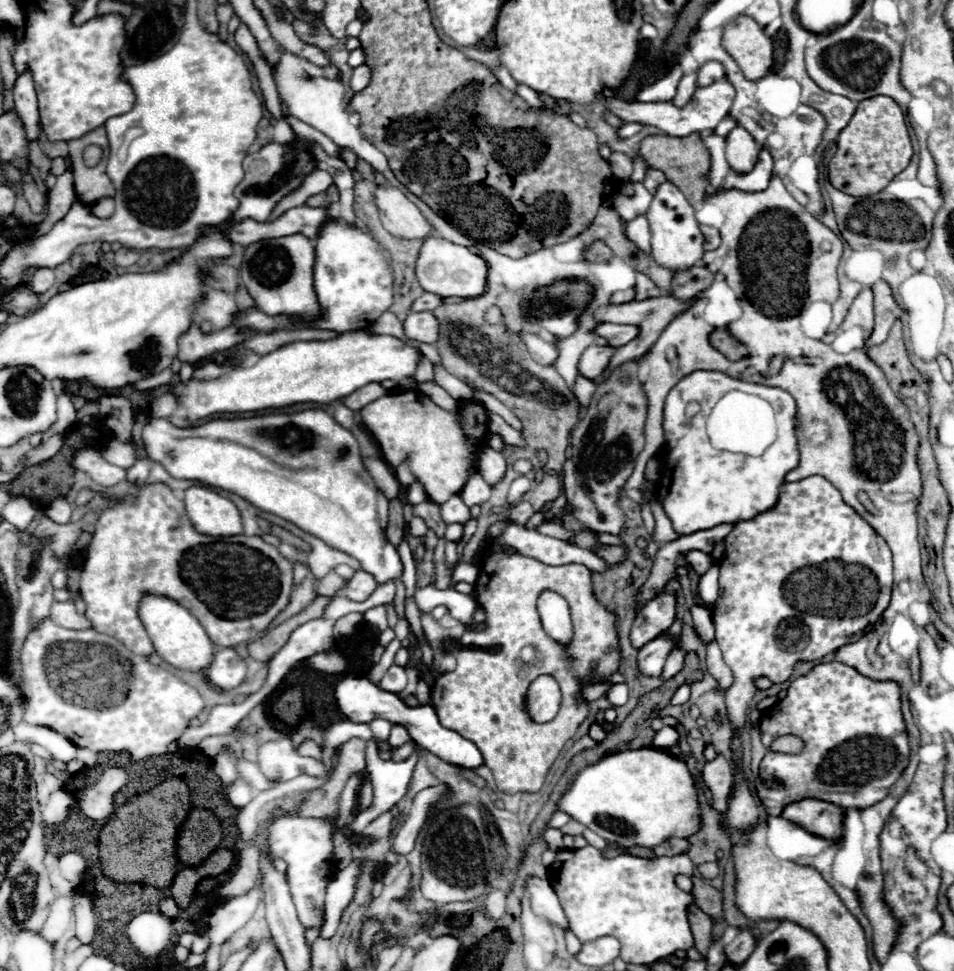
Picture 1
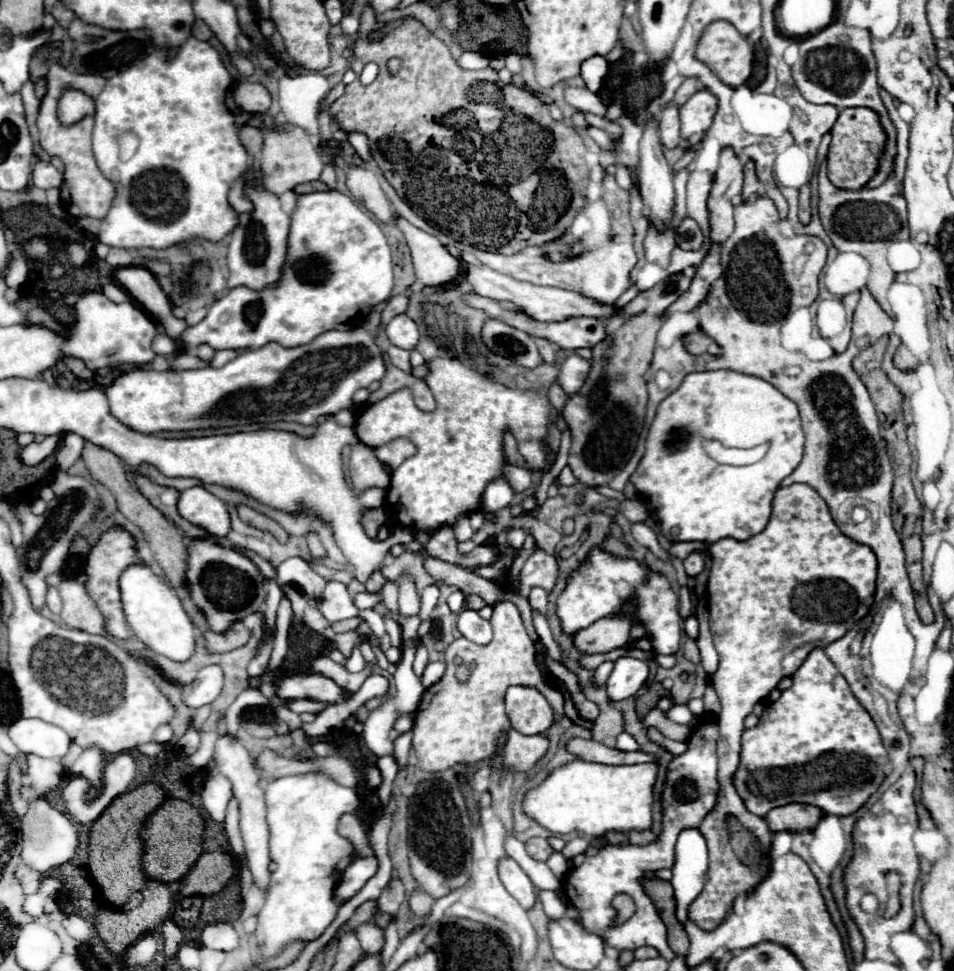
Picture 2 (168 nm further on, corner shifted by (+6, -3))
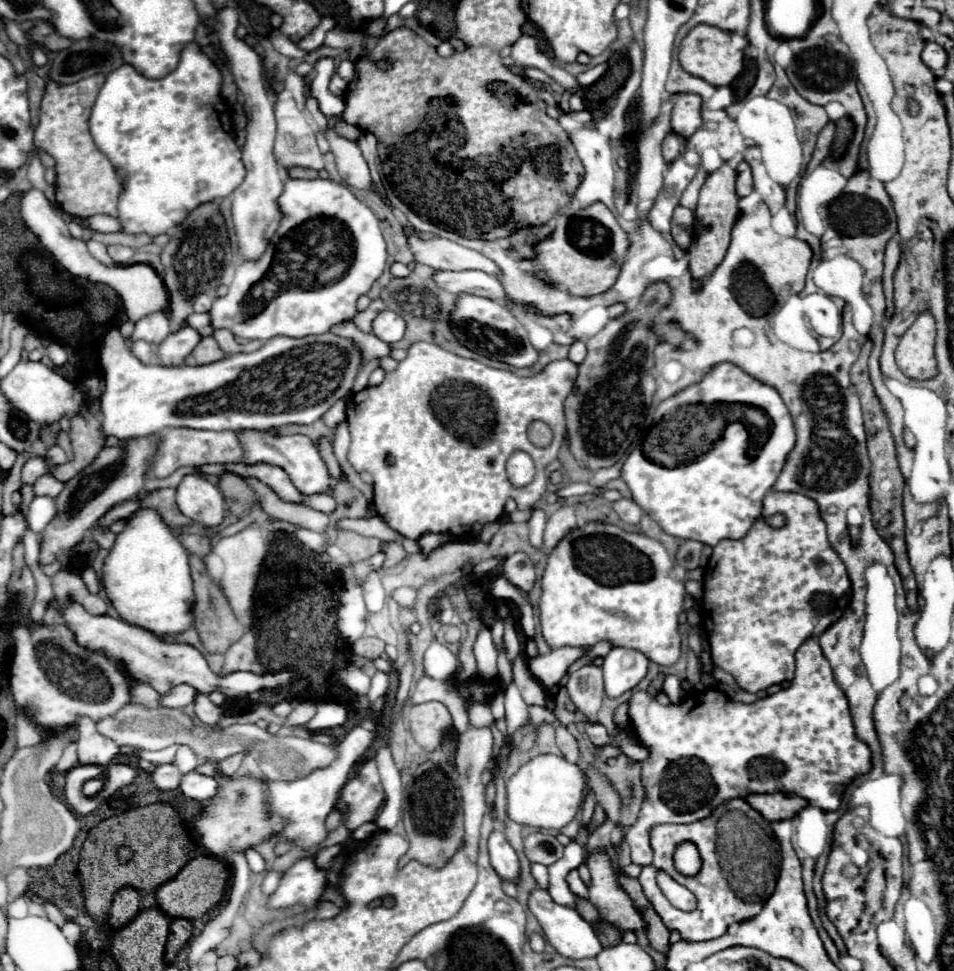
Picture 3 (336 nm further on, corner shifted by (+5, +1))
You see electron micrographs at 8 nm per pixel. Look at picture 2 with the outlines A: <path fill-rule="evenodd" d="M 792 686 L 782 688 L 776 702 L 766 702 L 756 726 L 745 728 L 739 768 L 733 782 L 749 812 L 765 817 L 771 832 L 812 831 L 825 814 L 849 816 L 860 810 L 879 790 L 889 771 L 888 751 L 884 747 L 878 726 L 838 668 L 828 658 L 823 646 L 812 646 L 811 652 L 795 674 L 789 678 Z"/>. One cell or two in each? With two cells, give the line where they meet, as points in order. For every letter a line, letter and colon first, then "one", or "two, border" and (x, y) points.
A: two, border (825, 813), (817, 805), (791, 802), (774, 807), (765, 817)

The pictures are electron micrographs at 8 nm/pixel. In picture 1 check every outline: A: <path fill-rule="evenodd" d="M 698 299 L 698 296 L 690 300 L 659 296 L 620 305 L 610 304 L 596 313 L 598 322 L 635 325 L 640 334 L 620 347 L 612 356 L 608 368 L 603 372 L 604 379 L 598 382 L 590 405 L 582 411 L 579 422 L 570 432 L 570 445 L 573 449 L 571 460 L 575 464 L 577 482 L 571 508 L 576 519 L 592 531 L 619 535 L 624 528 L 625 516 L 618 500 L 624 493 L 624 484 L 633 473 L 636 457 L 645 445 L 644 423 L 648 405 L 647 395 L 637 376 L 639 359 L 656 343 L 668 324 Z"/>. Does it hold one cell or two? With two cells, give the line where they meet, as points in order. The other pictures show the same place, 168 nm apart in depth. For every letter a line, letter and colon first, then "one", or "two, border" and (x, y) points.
A: two, border (638, 360), (622, 362), (605, 379)

